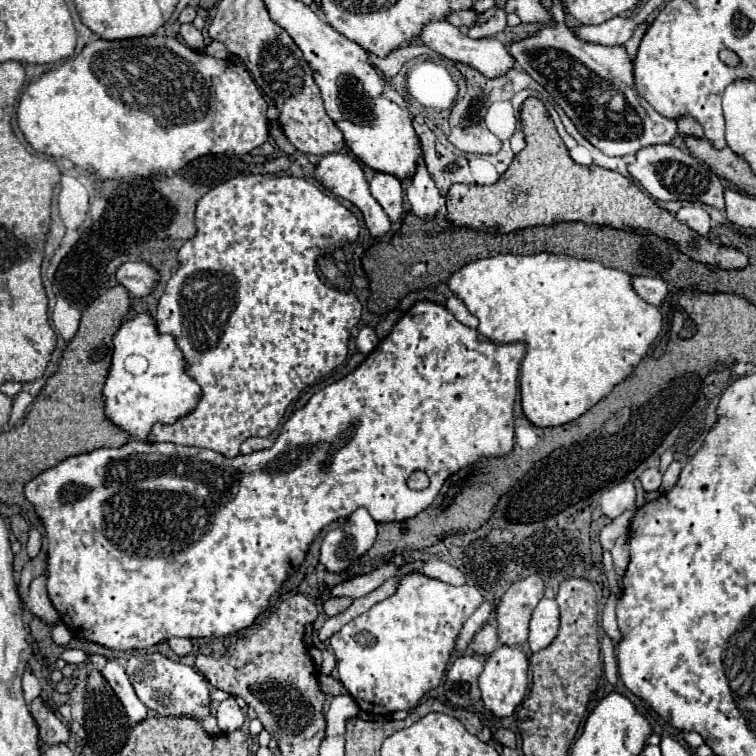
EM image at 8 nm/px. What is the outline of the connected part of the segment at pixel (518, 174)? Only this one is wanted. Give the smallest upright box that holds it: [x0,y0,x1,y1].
[446,97,748,269]

